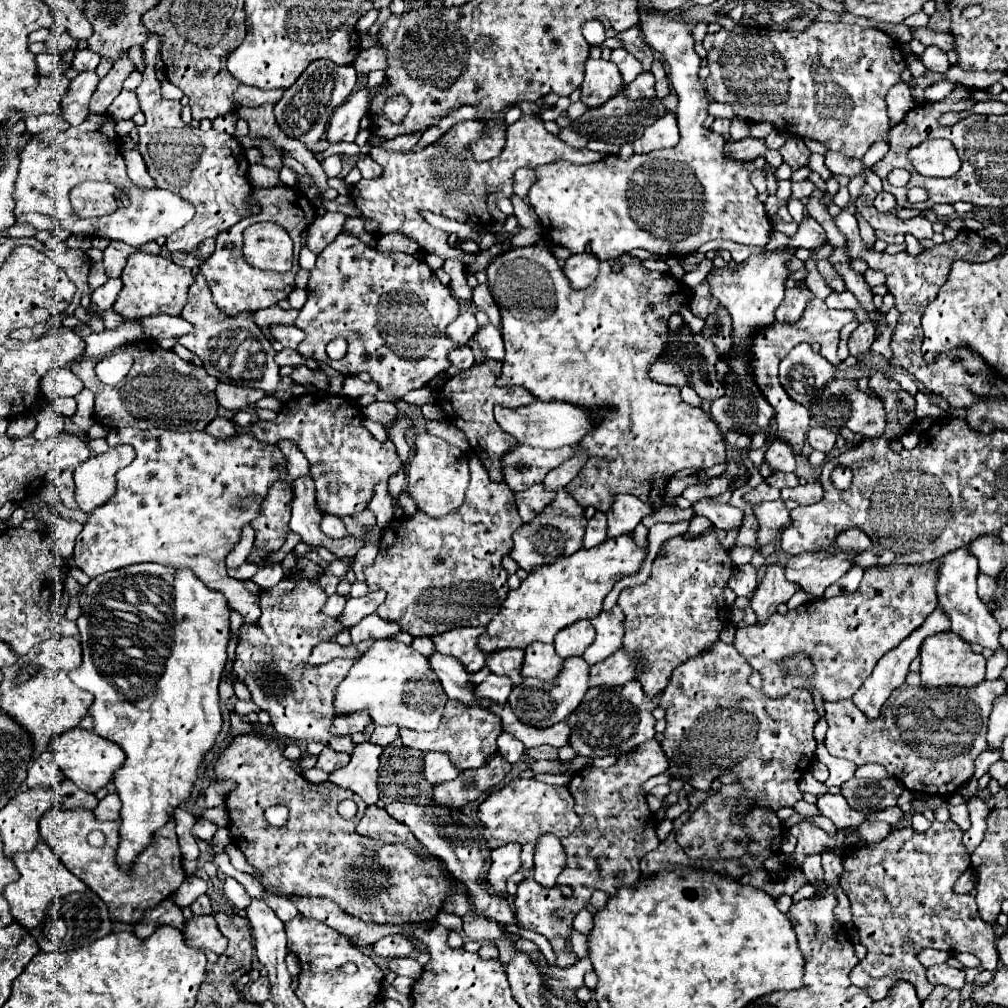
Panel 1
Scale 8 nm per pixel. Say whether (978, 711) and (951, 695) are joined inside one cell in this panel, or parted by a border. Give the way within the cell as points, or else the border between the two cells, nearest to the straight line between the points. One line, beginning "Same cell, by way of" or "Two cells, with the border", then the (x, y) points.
Same cell, by way of (965, 699)

